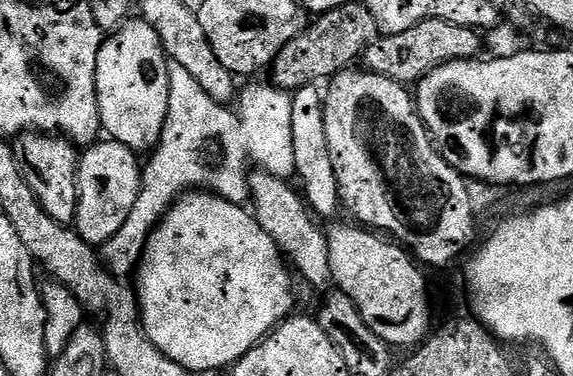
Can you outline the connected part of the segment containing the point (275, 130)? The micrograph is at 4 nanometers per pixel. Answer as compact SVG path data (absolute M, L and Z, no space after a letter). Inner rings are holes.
M169 64L168 78L170 79L170 103L166 123L162 127L160 142L151 150L152 157L142 169L140 194L138 203L134 203L134 211L130 211L130 219L122 223L122 231L110 238L102 247L102 261L107 272L115 277L128 279L137 272L140 259L144 255L144 247L148 244L148 237L153 229L160 224L160 220L175 205L179 197L189 191L207 191L217 193L235 205L244 205L249 200L248 179L253 168L252 161L257 161L259 168L275 177L291 178L296 172L294 163L294 111L292 110L293 94L286 89L277 89L271 83L252 85L249 89L241 88L238 93L240 117L228 105L220 105L190 76L190 71L182 67Z

